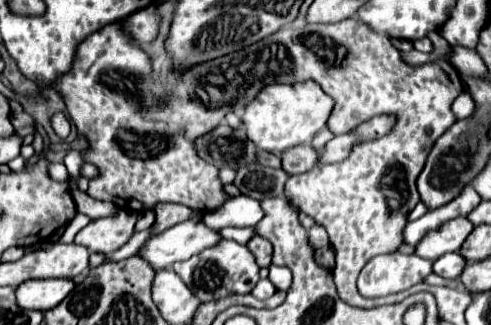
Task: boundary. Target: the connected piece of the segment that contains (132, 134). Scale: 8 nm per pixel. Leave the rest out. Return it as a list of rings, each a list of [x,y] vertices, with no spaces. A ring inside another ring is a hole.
[[[348,18],[336,24],[306,24],[298,28],[284,28],[244,50],[226,54],[218,60],[210,60],[206,64],[194,66],[186,70],[176,84],[176,94],[172,96],[166,84],[166,78],[158,84],[152,80],[152,68],[148,62],[146,52],[134,48],[126,34],[122,34],[120,24],[110,24],[76,46],[72,68],[54,80],[50,88],[54,88],[66,104],[66,110],[74,124],[78,126],[78,134],[86,136],[90,142],[90,150],[84,152],[84,160],[96,164],[100,168],[100,176],[90,180],[88,194],[98,200],[114,202],[118,208],[126,210],[152,210],[156,202],[178,202],[190,208],[198,208],[202,212],[214,210],[228,200],[222,192],[222,184],[218,180],[218,170],[204,160],[194,156],[194,136],[202,136],[216,128],[226,112],[232,112],[234,106],[240,104],[240,110],[266,86],[266,84],[294,84],[312,80],[322,86],[322,90],[334,100],[332,114],[328,118],[328,130],[338,134],[348,134],[366,120],[382,112],[394,112],[400,116],[400,126],[394,128],[388,136],[364,140],[352,148],[352,154],[342,164],[316,164],[310,172],[290,176],[286,180],[286,198],[290,204],[312,216],[320,226],[326,228],[330,236],[330,244],[336,250],[336,268],[332,270],[334,282],[338,288],[338,296],[356,308],[374,308],[382,304],[396,304],[408,298],[414,292],[400,292],[388,294],[382,298],[364,298],[356,288],[356,278],[362,266],[386,252],[398,250],[402,244],[402,228],[406,226],[408,212],[420,202],[420,194],[416,190],[416,178],[424,168],[426,156],[434,142],[456,122],[450,106],[454,98],[458,98],[464,90],[462,78],[452,64],[444,60],[426,62],[420,66],[410,66],[402,60],[400,52],[390,44],[390,40],[364,22],[356,18]],[[306,42],[320,42],[320,58],[318,54],[306,46]]]

